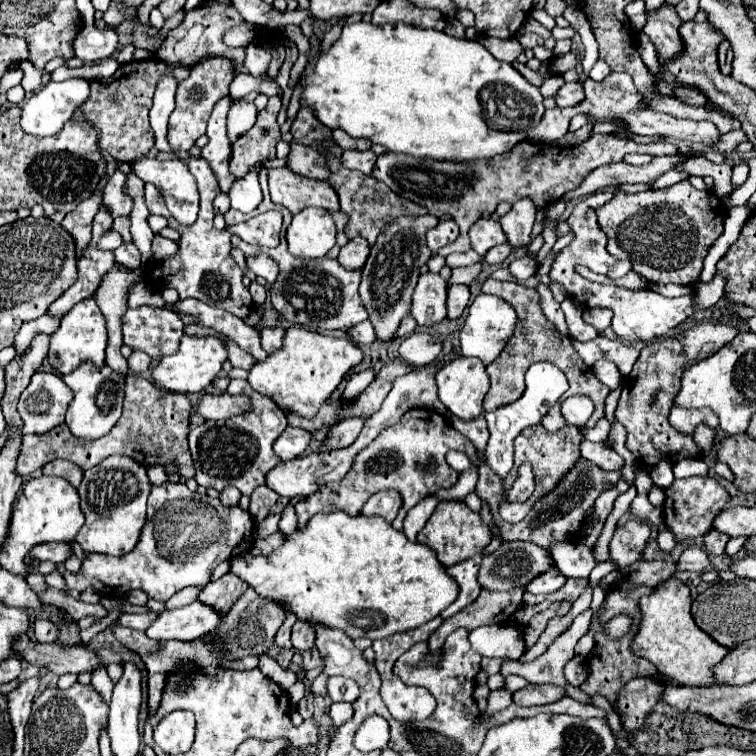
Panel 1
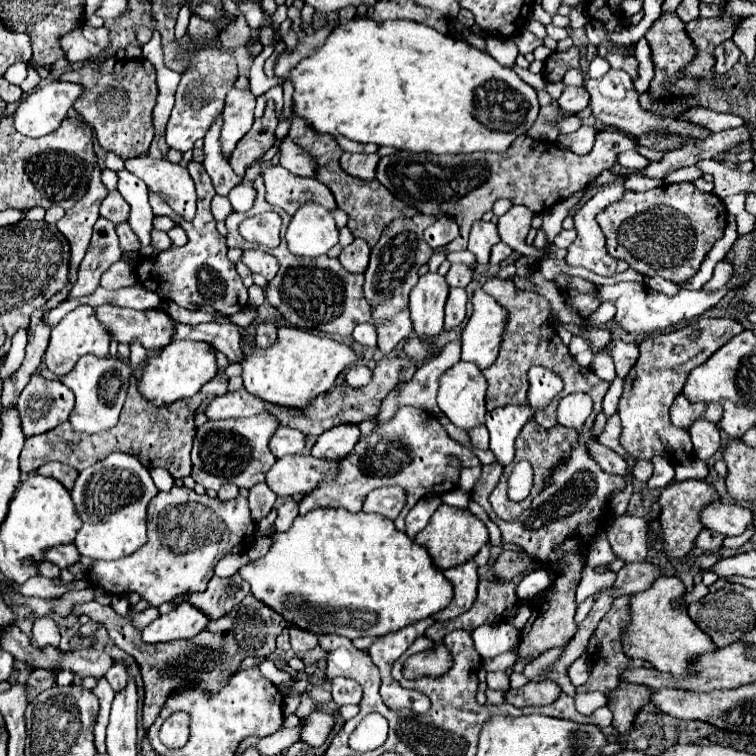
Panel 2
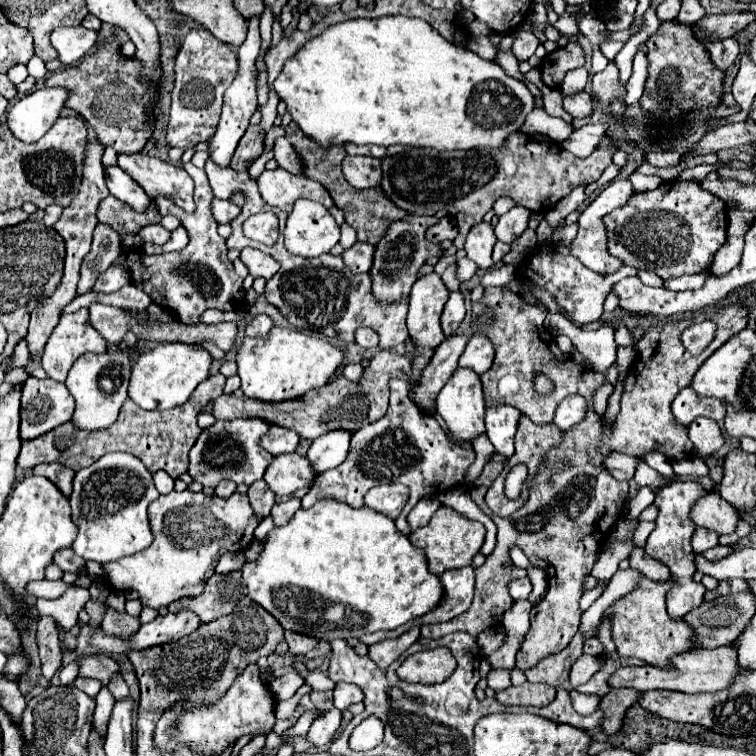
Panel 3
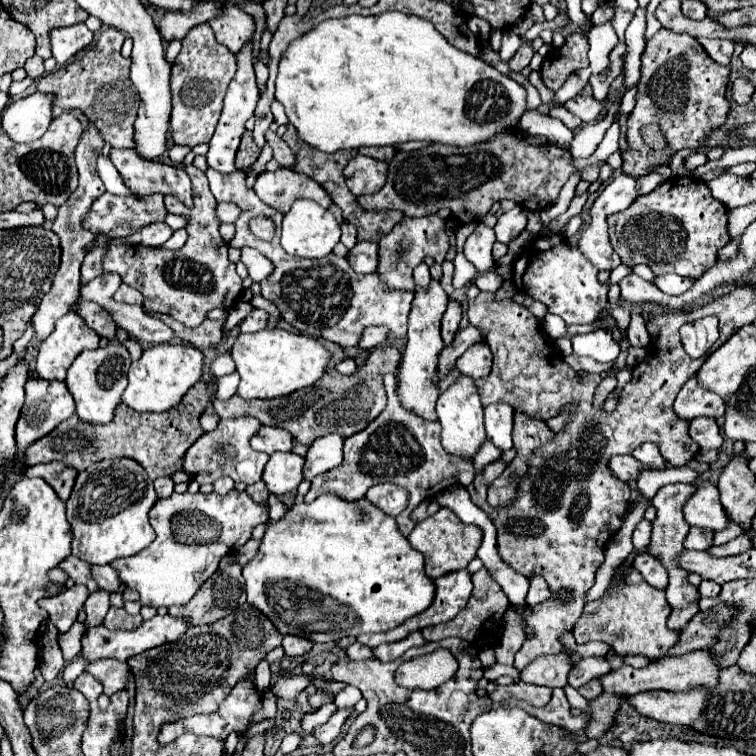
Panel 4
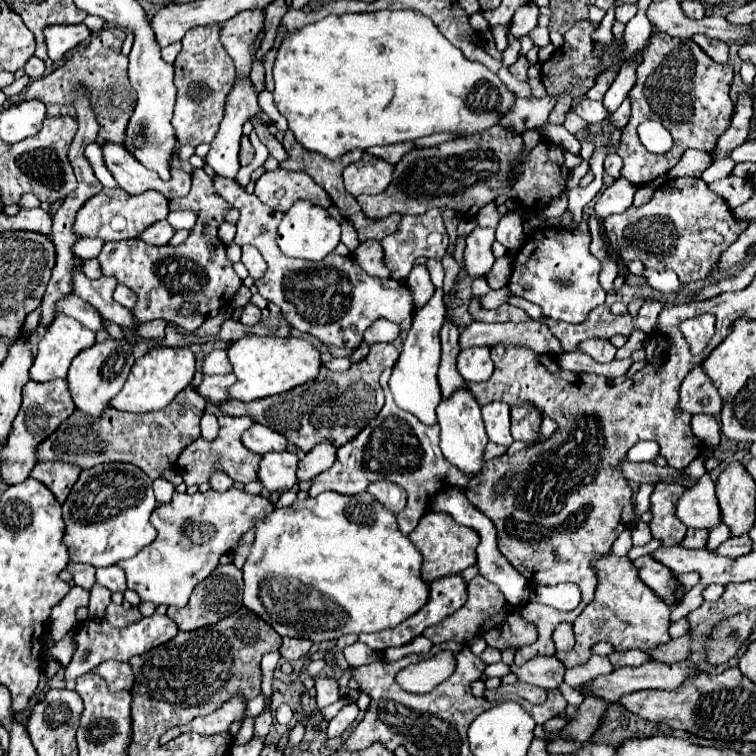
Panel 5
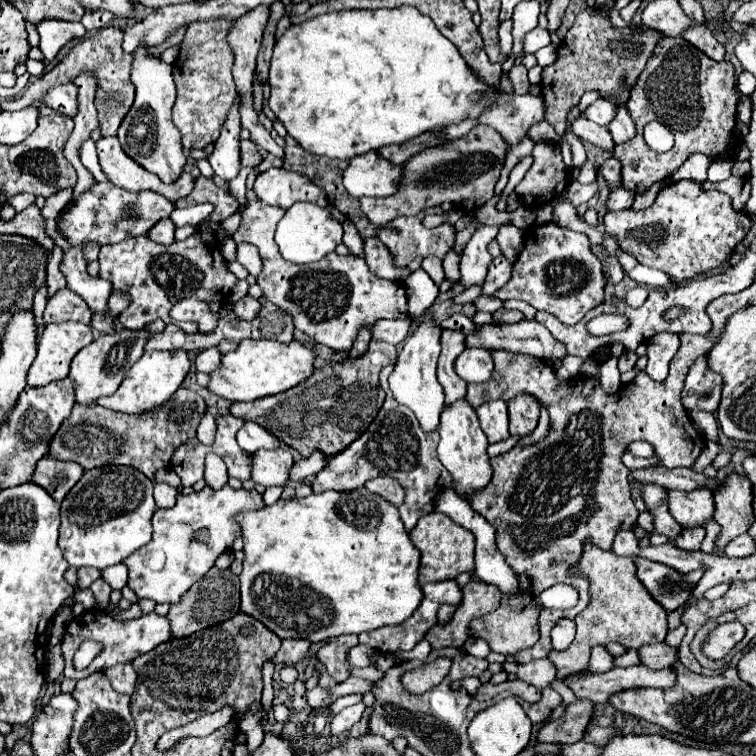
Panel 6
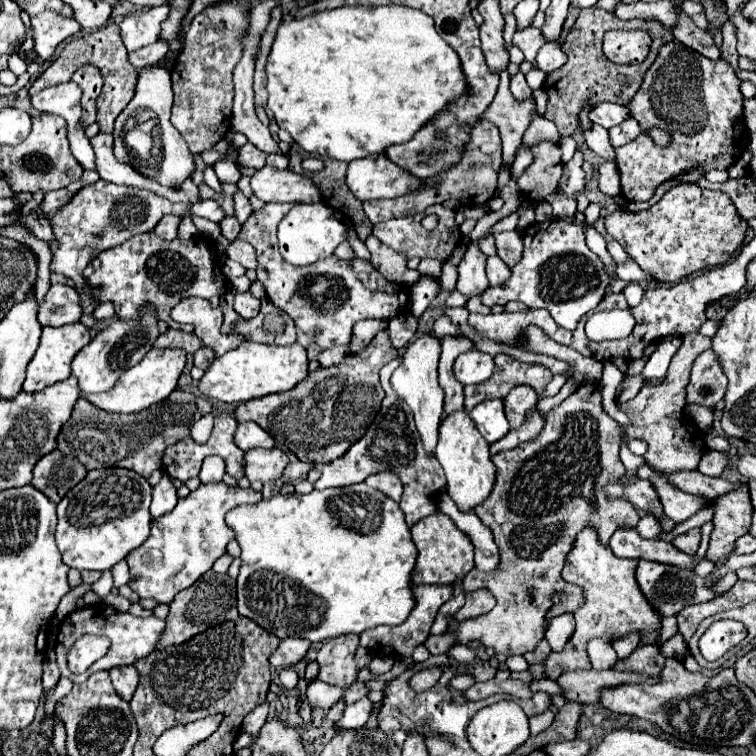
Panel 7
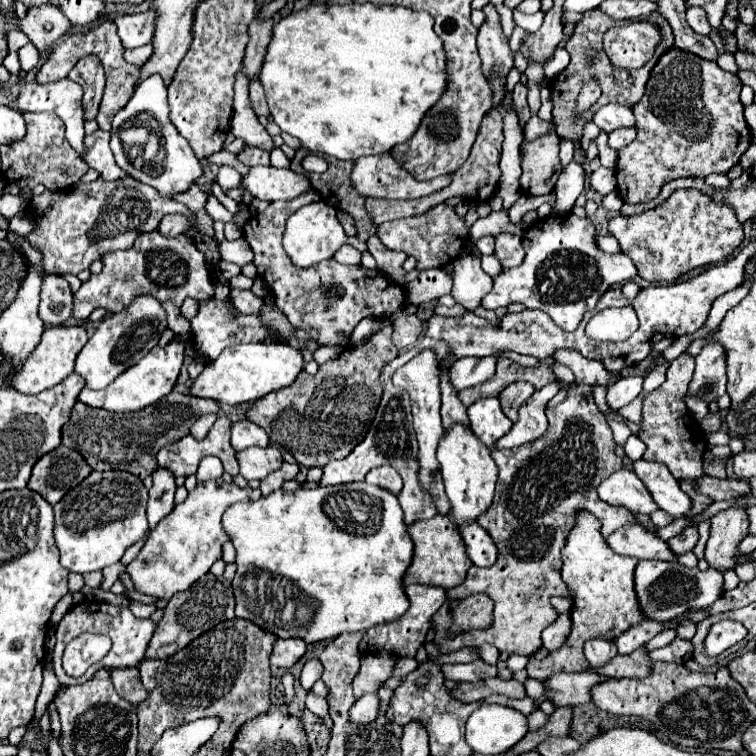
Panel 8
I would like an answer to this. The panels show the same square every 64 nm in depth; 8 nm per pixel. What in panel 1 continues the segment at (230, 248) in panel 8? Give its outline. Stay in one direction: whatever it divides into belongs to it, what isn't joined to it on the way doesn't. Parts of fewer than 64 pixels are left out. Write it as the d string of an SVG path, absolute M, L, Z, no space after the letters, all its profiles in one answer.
M254 256L254 258L248 258L248 268L256 274L256 276L262 276L268 280L268 284L276 282L278 278L278 266L274 264L272 258L268 256Z

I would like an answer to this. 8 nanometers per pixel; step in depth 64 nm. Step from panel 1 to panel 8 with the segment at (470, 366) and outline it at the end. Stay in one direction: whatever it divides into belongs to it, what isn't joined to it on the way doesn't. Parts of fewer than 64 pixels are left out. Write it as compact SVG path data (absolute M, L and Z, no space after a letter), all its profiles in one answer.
M456 424L456 428L446 428L438 444L438 462L446 486L446 496L450 500L450 514L456 524L476 520L492 502L494 486L498 478L498 468L490 456L486 444L476 440L470 426Z

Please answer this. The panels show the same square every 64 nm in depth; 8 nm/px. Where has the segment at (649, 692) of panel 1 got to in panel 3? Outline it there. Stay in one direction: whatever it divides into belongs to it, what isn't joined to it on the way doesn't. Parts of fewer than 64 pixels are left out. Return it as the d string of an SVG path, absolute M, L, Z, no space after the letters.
M614 688L606 696L602 696L600 708L606 712L602 728L606 730L606 734L616 734L622 730L622 722L628 708L634 706L640 700L640 696L642 694L636 690L622 690L622 688Z

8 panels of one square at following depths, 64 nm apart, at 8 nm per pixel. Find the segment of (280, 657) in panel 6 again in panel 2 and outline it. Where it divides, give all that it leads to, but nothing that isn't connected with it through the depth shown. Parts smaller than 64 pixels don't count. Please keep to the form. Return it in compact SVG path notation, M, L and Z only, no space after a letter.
M292 626L290 628L290 644L292 644L294 652L306 652L318 644L318 636L314 632Z

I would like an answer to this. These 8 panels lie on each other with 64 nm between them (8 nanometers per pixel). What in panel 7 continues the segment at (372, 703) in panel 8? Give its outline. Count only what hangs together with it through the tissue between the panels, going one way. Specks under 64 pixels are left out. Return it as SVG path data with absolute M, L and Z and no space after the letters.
M362 698L356 704L346 706L342 712L340 724L334 724L334 728L336 730L340 730L340 728L362 728L364 722L368 720L370 708L372 708L372 702L368 698Z

